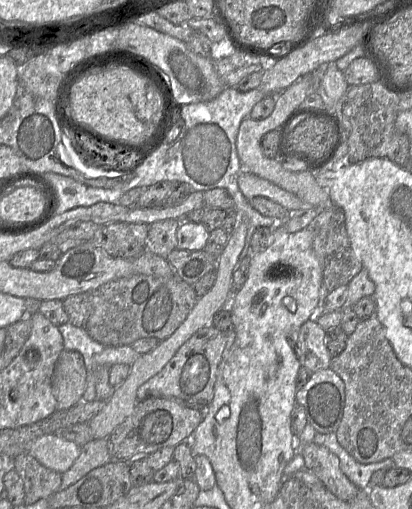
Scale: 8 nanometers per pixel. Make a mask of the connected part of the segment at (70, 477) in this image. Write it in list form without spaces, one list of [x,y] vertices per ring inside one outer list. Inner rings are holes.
[[[108,439],[91,440],[81,447],[80,454],[71,468],[61,474],[60,489],[69,487],[94,468],[105,465],[112,460]]]

